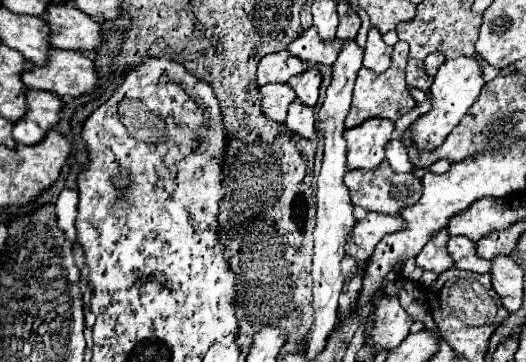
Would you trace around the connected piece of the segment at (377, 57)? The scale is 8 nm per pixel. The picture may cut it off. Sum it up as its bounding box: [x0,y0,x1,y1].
[364,28,392,74]

